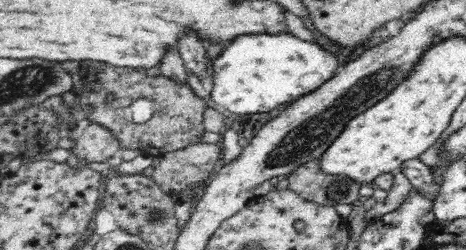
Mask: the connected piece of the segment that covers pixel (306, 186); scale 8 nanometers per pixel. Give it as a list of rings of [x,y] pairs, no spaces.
[[[317,159],[296,167],[286,177],[290,182],[287,189],[306,202],[314,202],[326,207],[334,207],[342,203],[352,205],[358,200],[361,188],[358,183],[353,183],[350,178],[324,174],[318,166]]]

